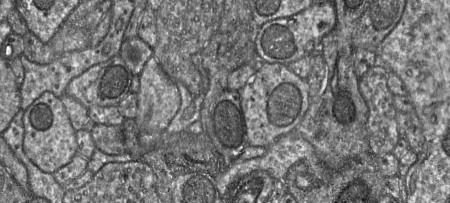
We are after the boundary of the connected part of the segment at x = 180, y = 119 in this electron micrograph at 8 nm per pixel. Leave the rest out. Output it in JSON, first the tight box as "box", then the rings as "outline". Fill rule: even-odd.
{"box":[165,82,204,134],"outline":[[[181,82],[175,83],[180,94],[181,104],[179,110],[165,129],[166,134],[176,134],[185,131],[200,118],[200,110],[204,95],[192,94]]]}

